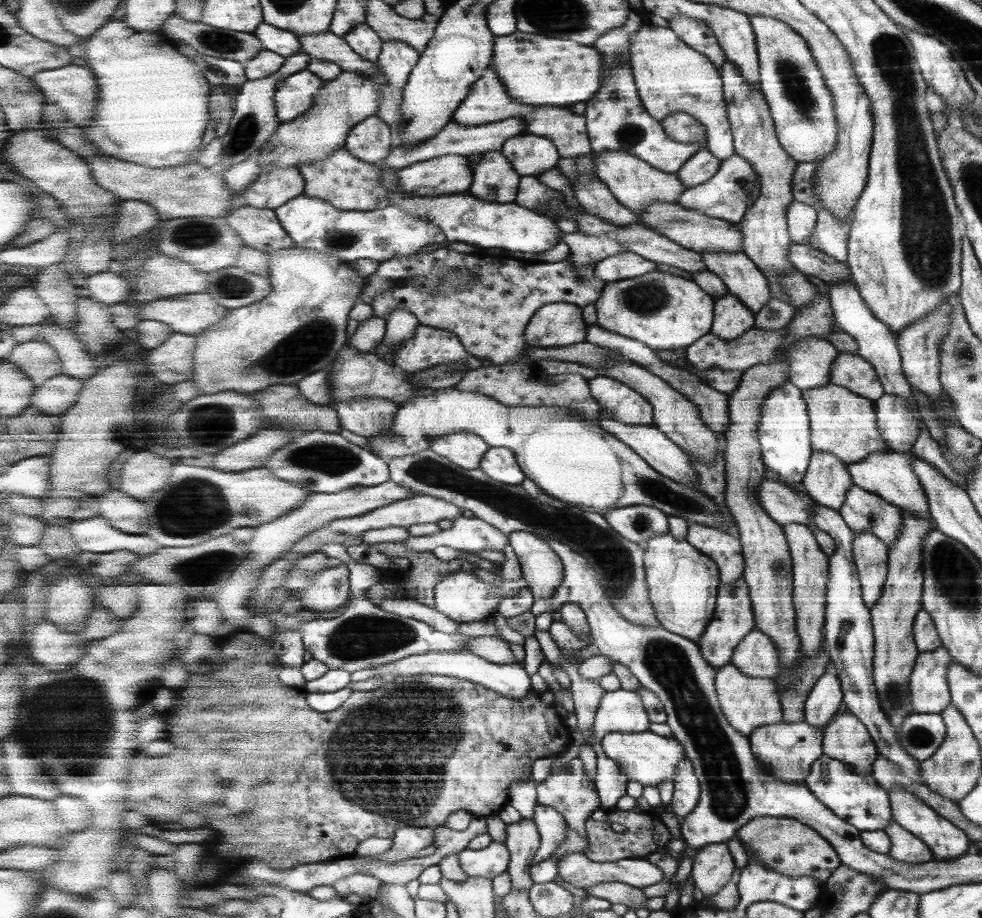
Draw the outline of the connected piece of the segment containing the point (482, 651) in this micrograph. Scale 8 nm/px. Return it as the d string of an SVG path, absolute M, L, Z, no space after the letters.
M498 633L492 636L476 636L469 638L466 650L494 664L512 664L517 662L512 655L510 645Z

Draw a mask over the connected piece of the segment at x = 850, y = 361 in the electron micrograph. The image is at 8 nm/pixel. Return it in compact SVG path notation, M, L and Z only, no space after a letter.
M840 352L831 370L831 384L845 386L872 401L886 394L873 363L858 354Z

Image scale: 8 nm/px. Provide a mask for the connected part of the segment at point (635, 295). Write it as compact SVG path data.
M658 269L640 277L615 281L606 284L599 301L594 302L597 310L598 325L608 331L620 334L632 340L642 340L650 348L670 350L686 348L696 343L714 325L715 300L710 297L698 284L680 276L674 276Z

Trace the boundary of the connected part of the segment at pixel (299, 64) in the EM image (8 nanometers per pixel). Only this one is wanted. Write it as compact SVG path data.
M298 52L288 56L284 61L283 67L278 73L270 77L264 77L248 82L241 86L237 100L236 114L233 118L229 133L223 138L224 141L224 158L220 165L216 166L216 172L223 174L240 162L248 160L252 154L256 154L265 142L276 132L278 125L281 123L277 119L275 90L277 85L290 75L305 70L308 67L310 58L305 52Z

